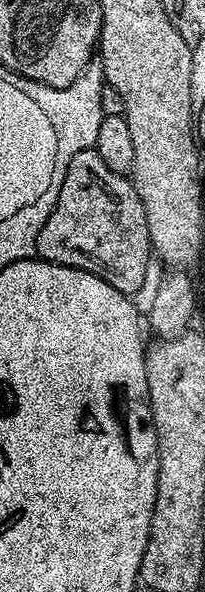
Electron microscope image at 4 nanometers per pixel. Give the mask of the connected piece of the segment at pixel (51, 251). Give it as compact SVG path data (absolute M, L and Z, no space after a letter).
M96 149L80 151L71 157L67 173L63 173L63 185L59 185L59 197L37 238L37 255L48 263L67 265L95 273L107 285L119 289L119 293L132 297L146 276L147 261L151 257L147 213L143 213L143 201L133 188L132 178L115 173L108 167Z

